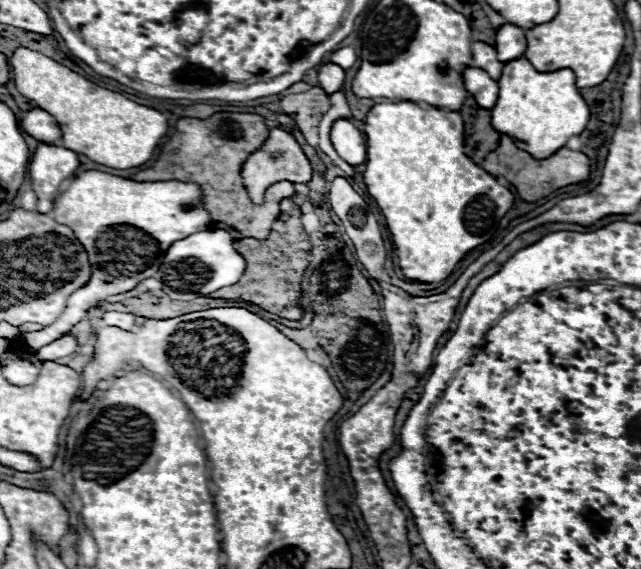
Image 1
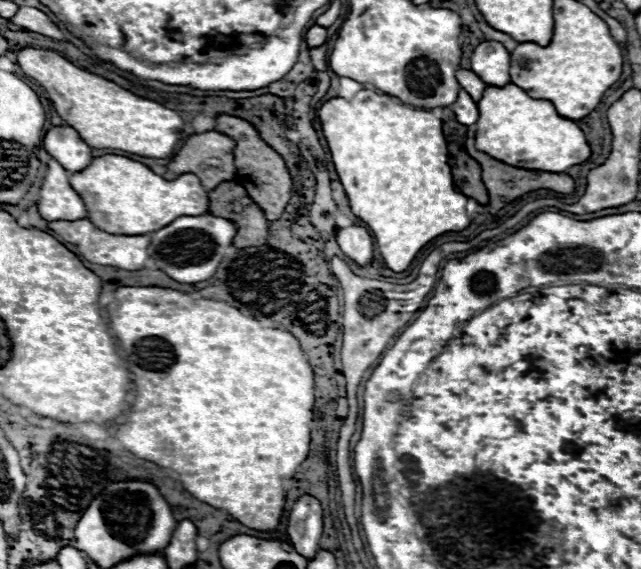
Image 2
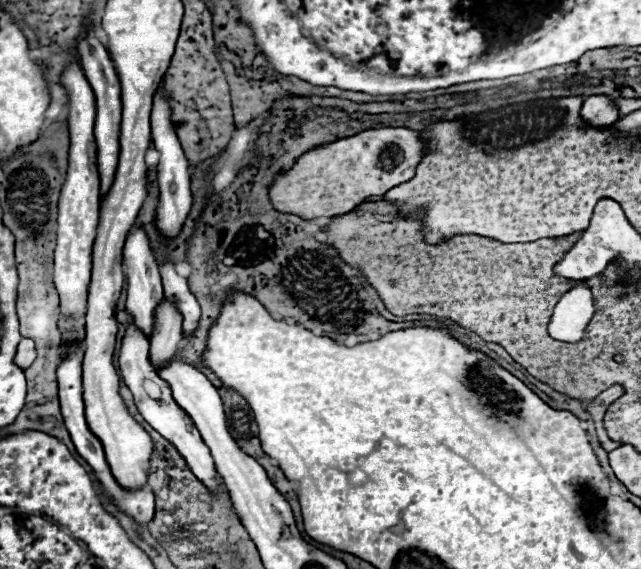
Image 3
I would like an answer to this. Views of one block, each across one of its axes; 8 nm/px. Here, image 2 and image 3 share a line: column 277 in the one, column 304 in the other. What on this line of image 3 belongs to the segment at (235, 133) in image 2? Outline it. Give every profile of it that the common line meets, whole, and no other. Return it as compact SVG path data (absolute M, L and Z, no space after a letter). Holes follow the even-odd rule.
M376 128L316 146L296 158L294 166L280 172L270 186L268 198L278 212L296 214L304 220L332 218L354 210L370 196L382 196L394 186L414 178L424 144L408 128Z

